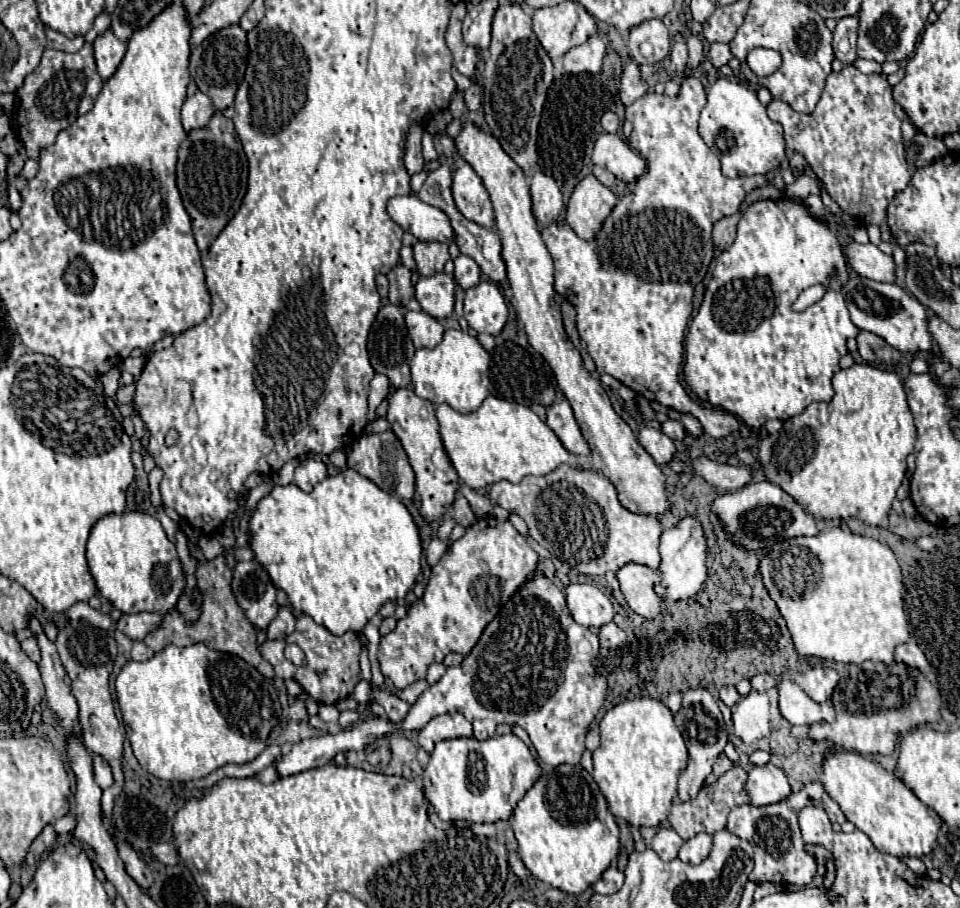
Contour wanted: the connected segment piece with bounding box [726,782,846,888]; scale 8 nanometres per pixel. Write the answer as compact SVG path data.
M812 782L804 786L800 792L792 794L790 798L770 804L770 806L754 806L754 804L742 804L736 806L728 816L728 830L736 834L738 838L744 838L754 848L754 870L750 872L752 882L772 882L772 884L794 884L794 886L806 886L812 882L816 874L816 860L806 854L804 842L798 830L798 812L804 806L822 806L830 820L844 822L846 816L840 810L838 802L834 802L824 786L820 782Z

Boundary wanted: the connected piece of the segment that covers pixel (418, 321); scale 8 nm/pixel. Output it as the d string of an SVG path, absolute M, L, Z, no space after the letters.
M406 312L406 326L416 348L436 348L442 342L444 326L426 312Z

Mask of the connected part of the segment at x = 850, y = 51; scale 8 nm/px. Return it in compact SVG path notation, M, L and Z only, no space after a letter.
M846 16L836 22L834 28L834 54L838 60L850 64L858 58L856 53L856 34L858 34L858 16Z

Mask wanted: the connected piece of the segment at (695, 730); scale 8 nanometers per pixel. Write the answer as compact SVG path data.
M706 688L688 690L684 694L682 708L676 712L676 724L684 734L686 748L690 754L688 768L682 772L682 776L678 780L678 800L688 802L702 790L706 776L712 772L712 764L724 752L724 746L728 742L728 732L726 732L726 724L722 720L718 702L712 698L712 694Z

